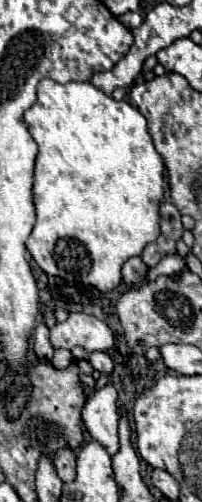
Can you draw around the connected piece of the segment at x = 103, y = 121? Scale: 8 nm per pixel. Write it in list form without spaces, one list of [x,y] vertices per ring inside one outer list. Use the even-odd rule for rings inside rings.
[[[50,78],[40,80],[38,84],[38,100],[32,108],[28,108],[24,112],[24,122],[32,134],[32,138],[38,144],[38,156],[36,156],[36,170],[34,170],[34,206],[36,206],[36,226],[32,230],[32,234],[26,240],[26,248],[30,250],[32,258],[36,260],[36,264],[52,276],[60,276],[68,282],[82,282],[82,284],[90,284],[94,288],[98,288],[100,292],[110,292],[114,290],[120,280],[122,280],[122,266],[128,258],[132,256],[140,256],[144,246],[150,244],[152,240],[158,238],[160,234],[160,222],[158,222],[158,206],[162,202],[164,196],[164,160],[162,156],[156,152],[152,136],[148,132],[148,124],[146,118],[138,112],[138,108],[134,108],[132,104],[128,104],[126,100],[114,100],[110,94],[104,94],[100,88],[96,88],[90,82],[68,82],[68,84],[58,84]]]

